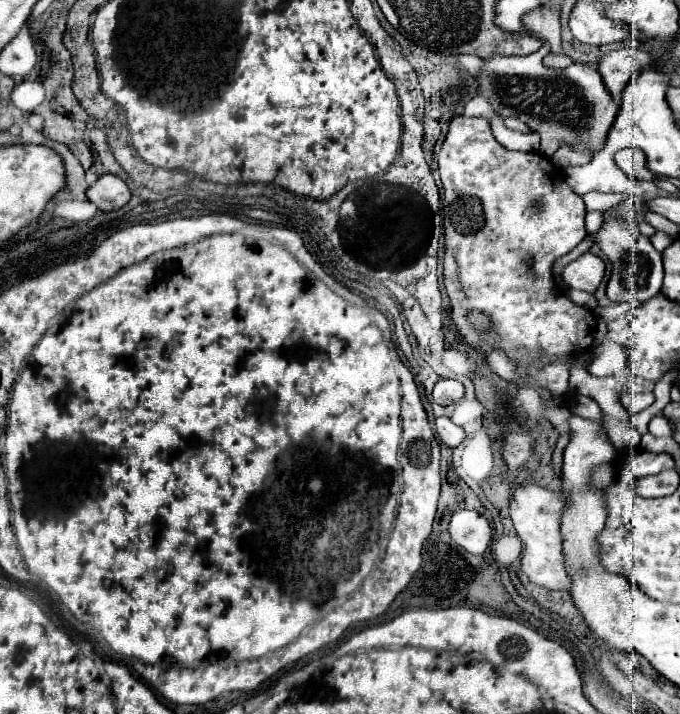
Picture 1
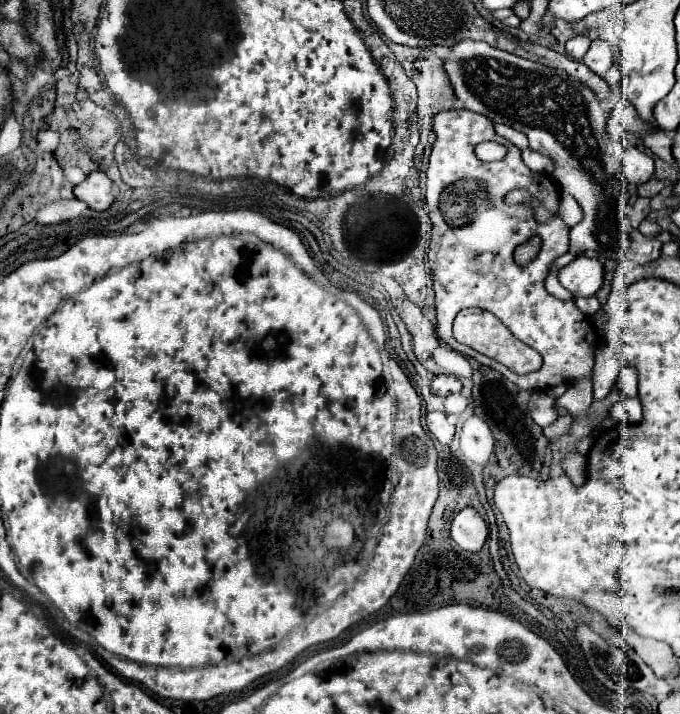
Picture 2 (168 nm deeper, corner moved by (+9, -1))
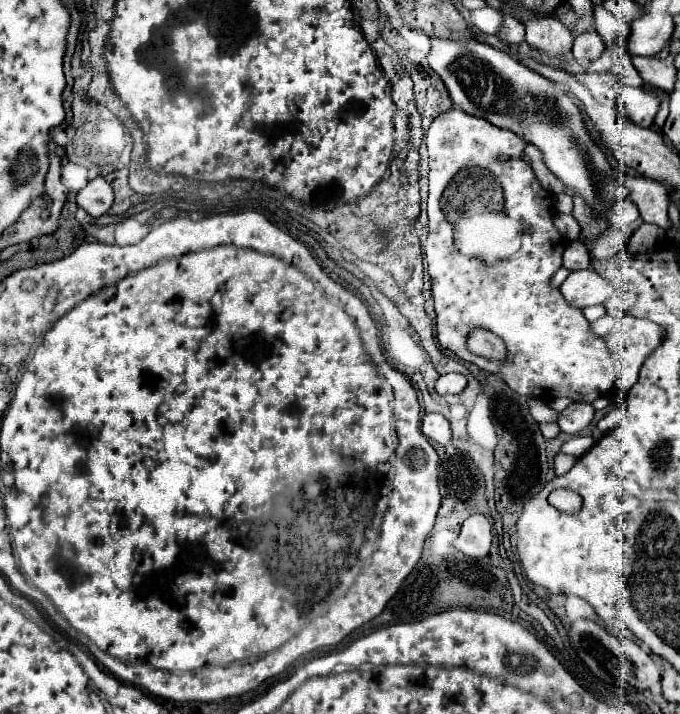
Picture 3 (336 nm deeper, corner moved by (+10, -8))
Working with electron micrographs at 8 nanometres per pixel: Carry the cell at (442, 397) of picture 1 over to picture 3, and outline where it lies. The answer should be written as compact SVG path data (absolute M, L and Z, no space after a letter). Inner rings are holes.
M448 373L436 381L436 391L442 395L460 393L464 387L466 387L466 377L462 373Z

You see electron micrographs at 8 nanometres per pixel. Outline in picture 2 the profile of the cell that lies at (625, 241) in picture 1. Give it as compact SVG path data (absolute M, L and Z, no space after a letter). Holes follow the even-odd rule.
M465 40L451 48L445 70L465 110L507 124L529 138L529 148L555 162L553 178L563 194L571 194L583 208L583 220L571 228L569 252L607 252L609 258L647 264L661 256L661 242L643 236L627 218L625 178L613 170L611 142L607 132L609 110L575 76L565 70L519 58L485 42ZM619 182L619 184L613 184Z

